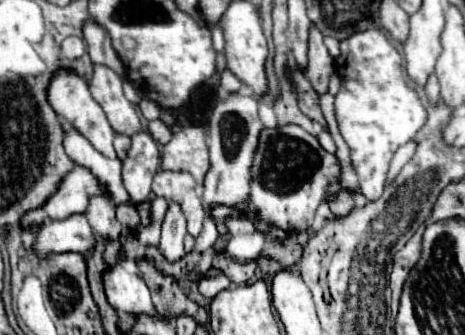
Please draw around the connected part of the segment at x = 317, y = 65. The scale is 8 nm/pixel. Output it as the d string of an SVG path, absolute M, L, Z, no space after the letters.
M313 25L309 33L309 65L305 75L309 77L313 89L323 95L329 87L329 75L335 71L335 59L329 55L321 31Z

